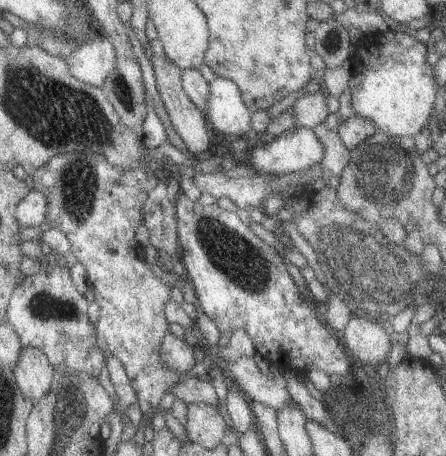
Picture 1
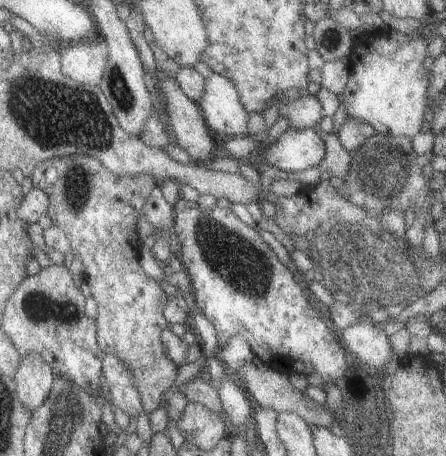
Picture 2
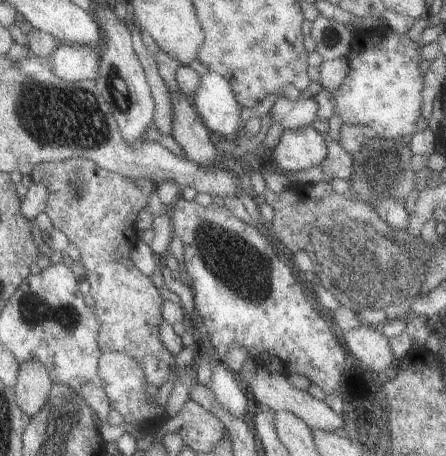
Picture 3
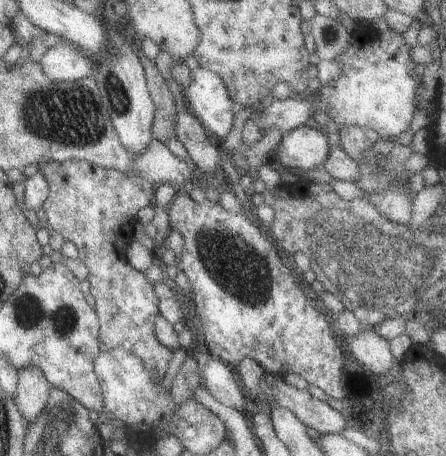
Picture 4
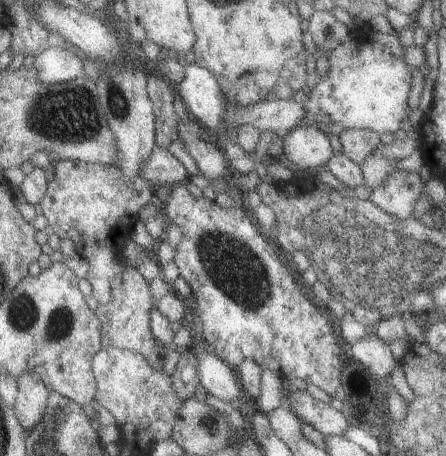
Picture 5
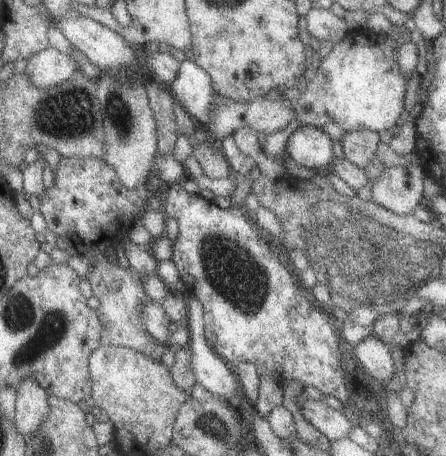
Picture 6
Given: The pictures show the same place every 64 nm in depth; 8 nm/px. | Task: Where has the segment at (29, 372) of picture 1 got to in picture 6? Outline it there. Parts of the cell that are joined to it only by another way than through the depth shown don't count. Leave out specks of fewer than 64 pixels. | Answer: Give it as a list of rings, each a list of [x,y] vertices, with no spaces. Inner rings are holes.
[[[23,380],[15,390],[13,428],[23,438],[31,438],[49,412],[49,394],[35,380]]]

